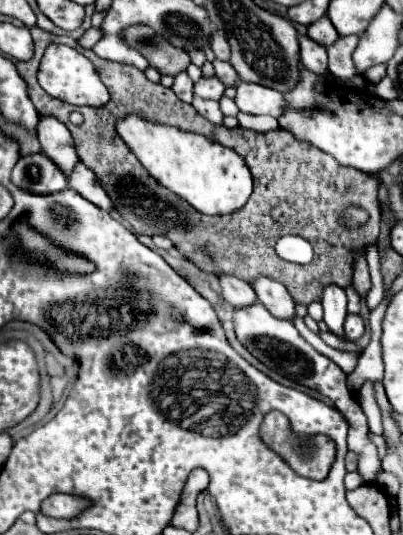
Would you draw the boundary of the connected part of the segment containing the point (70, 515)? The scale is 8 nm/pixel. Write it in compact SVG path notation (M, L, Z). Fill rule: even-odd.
M61 493L52 494L41 505L43 514L58 519L75 519L83 509L91 507L91 501Z

